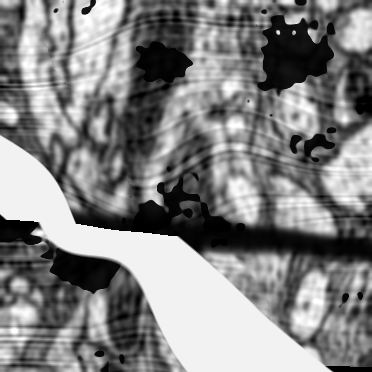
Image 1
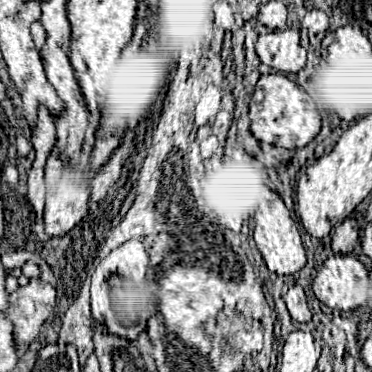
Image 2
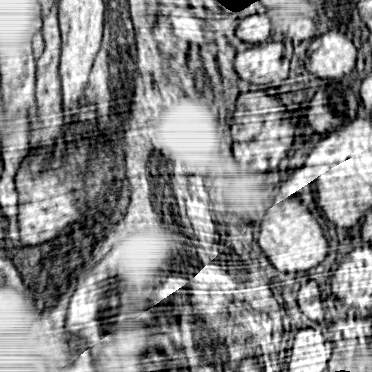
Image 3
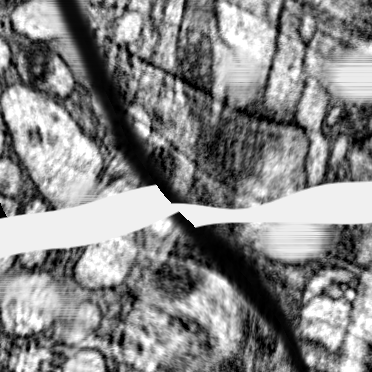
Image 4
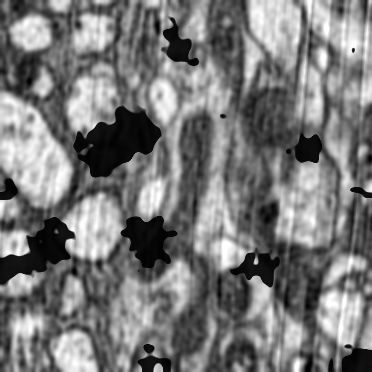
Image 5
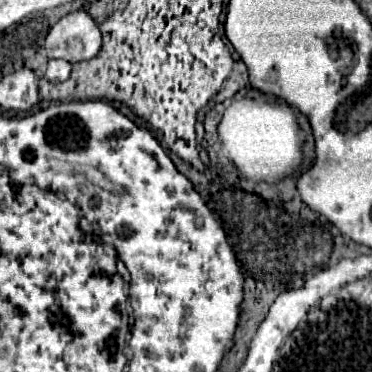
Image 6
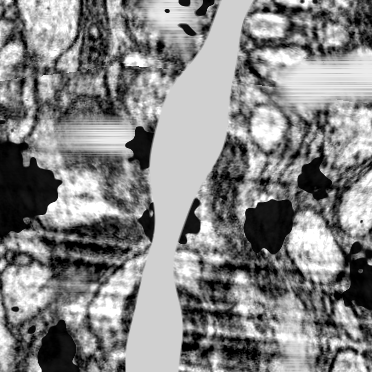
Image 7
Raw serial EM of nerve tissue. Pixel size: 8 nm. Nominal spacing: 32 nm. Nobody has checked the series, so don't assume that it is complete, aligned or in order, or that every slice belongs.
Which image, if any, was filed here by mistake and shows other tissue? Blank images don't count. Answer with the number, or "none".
6

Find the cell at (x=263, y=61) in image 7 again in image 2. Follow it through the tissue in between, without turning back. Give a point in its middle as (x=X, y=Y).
(x=283, y=51)

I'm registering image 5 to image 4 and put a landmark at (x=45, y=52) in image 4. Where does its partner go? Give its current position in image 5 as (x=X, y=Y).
(x=35, y=62)

